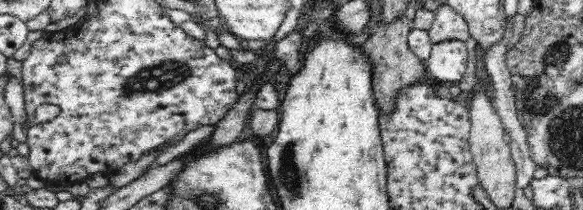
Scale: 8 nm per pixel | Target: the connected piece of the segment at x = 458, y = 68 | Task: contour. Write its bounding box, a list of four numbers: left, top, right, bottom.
[423,40,467,84]

